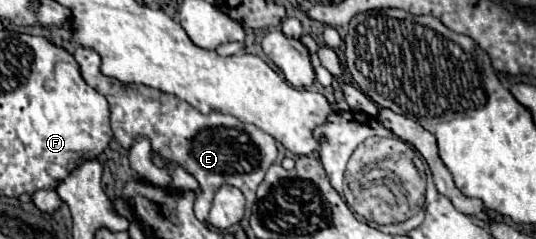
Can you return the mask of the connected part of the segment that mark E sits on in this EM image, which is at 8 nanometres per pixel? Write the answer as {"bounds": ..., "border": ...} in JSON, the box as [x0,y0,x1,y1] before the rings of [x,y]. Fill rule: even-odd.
{"bounds":[75,47,277,221],"border":[[[77,47],[75,59],[81,67],[81,75],[95,91],[99,91],[111,107],[111,129],[115,141],[123,149],[131,149],[135,137],[147,137],[153,153],[167,161],[167,165],[183,167],[199,183],[195,215],[199,221],[207,221],[213,193],[221,185],[233,185],[243,191],[247,205],[255,201],[255,189],[263,181],[265,171],[277,159],[275,139],[255,125],[241,123],[233,115],[223,113],[199,113],[187,101],[151,89],[145,85],[125,85],[113,77],[101,73],[101,57],[89,47]]]}

